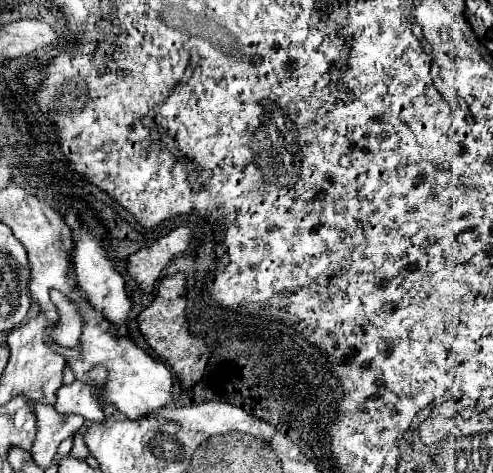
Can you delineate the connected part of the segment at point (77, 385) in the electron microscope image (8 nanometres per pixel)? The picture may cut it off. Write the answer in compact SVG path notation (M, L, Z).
M74 380L72 384L62 386L58 390L54 408L60 414L80 414L90 422L102 422L104 412L98 398L94 398L92 392L94 392L94 384Z

